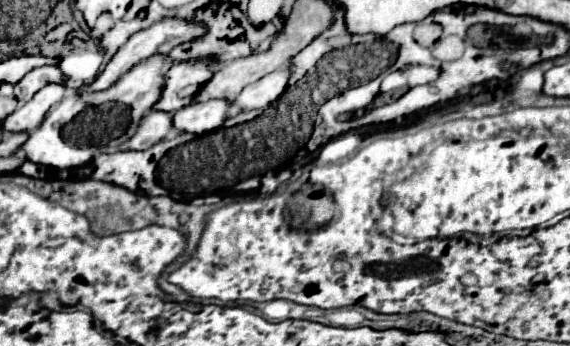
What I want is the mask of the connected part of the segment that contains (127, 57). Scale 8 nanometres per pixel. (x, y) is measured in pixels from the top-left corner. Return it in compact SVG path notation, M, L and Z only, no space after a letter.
M168 17L168 19L162 19L158 23L154 23L152 27L148 29L142 29L138 33L134 33L118 51L116 55L112 57L112 61L106 65L106 69L94 79L94 83L90 87L86 87L86 91L102 91L102 89L108 89L112 83L116 83L124 73L128 73L136 63L148 59L150 55L156 55L156 53L170 53L176 45L180 43L188 43L188 41L194 41L198 37L204 37L204 33L208 33L206 25L204 23L196 23L196 21L186 21L186 19L176 19L176 17Z

